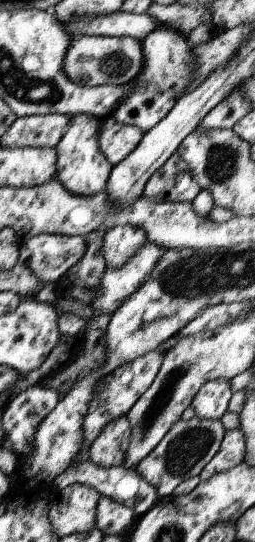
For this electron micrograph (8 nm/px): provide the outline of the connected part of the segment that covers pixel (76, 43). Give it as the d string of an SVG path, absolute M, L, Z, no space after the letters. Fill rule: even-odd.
M78 36L70 40L63 61L63 72L77 84L88 86L125 86L134 83L143 66L143 45L140 40L110 36Z

